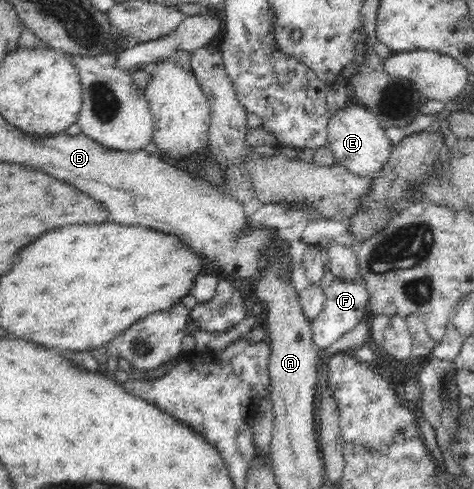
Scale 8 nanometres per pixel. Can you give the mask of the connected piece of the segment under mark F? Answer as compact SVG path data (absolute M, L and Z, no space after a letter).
M361 278L355 281L345 281L344 279L334 279L327 288L324 289L325 305L323 311L310 320L312 329L312 341L316 349L327 349L331 347L339 337L351 331L358 323L368 317L369 307L367 305L370 295L366 289L366 284Z

